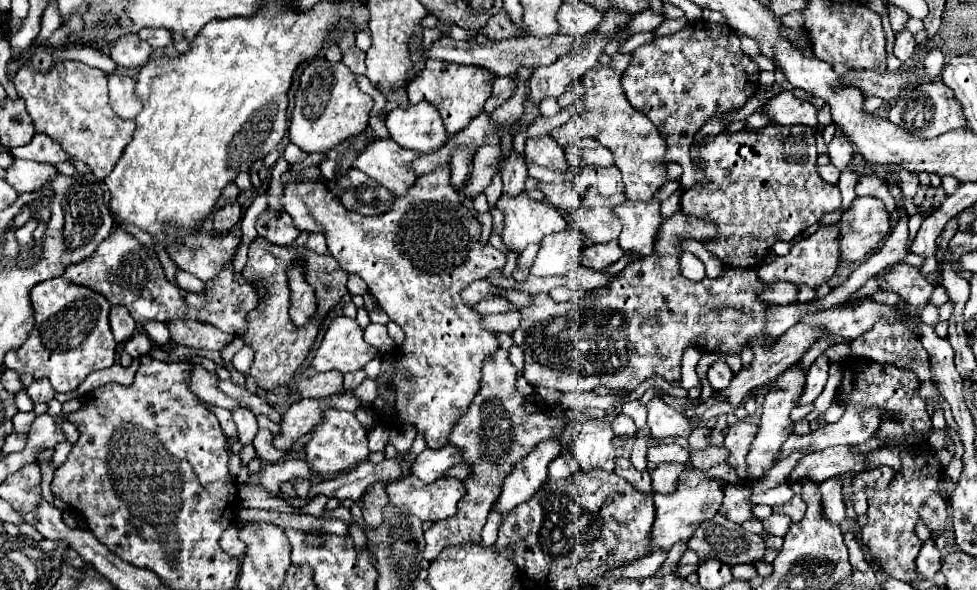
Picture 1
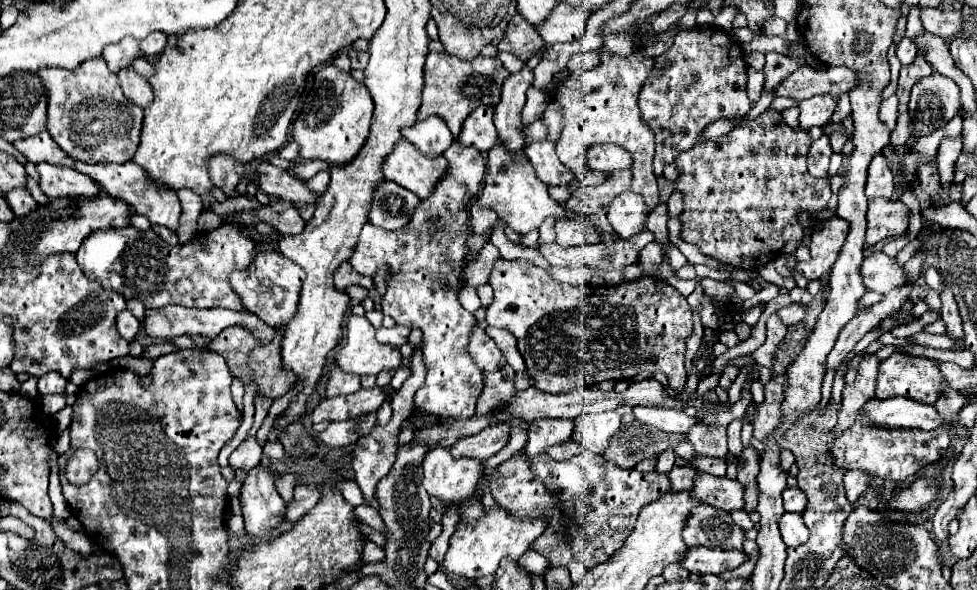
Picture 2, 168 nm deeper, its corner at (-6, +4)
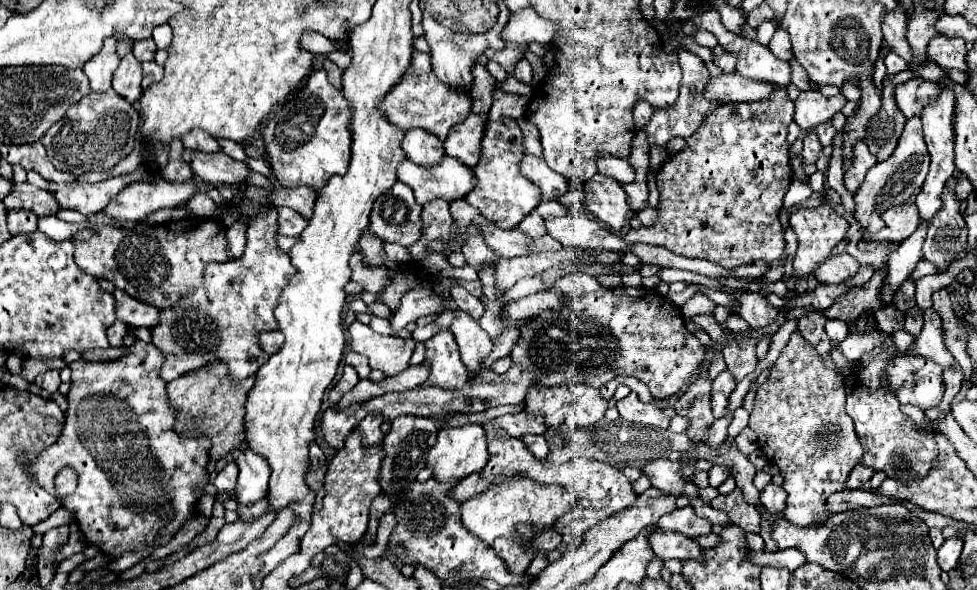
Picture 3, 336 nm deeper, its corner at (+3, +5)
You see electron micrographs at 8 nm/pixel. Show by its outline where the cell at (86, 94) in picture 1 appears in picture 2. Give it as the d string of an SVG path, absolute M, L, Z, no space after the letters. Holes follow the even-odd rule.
M100 56L86 60L76 70L44 68L38 76L48 88L48 132L70 158L86 164L132 160L140 144L144 110L122 94L116 74L108 72Z

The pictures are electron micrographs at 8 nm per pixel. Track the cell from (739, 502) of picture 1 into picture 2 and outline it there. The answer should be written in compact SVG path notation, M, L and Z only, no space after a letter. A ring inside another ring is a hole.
M700 470L694 478L690 494L698 498L702 504L708 504L726 512L744 506L744 488L740 488L738 480L718 478Z

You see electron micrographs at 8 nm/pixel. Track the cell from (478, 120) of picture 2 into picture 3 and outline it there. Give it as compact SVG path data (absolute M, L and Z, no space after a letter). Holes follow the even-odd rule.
M479 63L473 67L473 77L475 77L475 81L473 81L473 99L475 99L475 103L473 103L473 113L483 113L483 115L487 115L489 113L489 107L491 107L491 101L493 101L493 97L491 97L491 91L493 91L493 85L495 85L495 81L493 81L493 77L489 75L489 71L487 71L487 67L481 67Z

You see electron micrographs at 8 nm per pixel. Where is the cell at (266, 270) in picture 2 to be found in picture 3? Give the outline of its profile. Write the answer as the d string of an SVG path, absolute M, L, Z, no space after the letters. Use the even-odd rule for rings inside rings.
M269 207L265 215L257 215L247 229L245 253L227 263L209 263L205 267L205 283L193 295L183 297L177 305L161 311L161 321L151 329L153 345L159 347L167 361L161 377L171 381L187 371L221 359L229 365L233 379L255 375L269 355L257 343L257 331L279 329L273 315L279 305L283 287L295 275L295 267L287 253L277 247L275 225L277 213Z

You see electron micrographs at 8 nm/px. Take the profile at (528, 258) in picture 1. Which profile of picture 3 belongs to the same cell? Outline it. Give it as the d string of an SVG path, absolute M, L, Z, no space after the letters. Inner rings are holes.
M543 201L543 203L539 203L539 207L537 207L537 213L543 217L543 219L547 219L547 217L553 217L553 215L563 215L567 209L561 205L561 203L557 203L557 201Z

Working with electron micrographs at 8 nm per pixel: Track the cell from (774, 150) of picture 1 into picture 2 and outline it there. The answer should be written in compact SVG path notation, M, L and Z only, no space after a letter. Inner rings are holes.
M768 108L754 120L738 122L716 142L702 142L692 146L688 152L680 152L674 162L680 170L680 176L674 180L674 188L684 196L680 238L698 246L704 256L744 270L762 268L780 254L786 242L800 242L802 226L796 222L796 214L802 210L822 212L828 208L828 200L832 196L830 182L826 178L814 178L806 170L808 146L810 138L806 130L794 132L778 110Z

